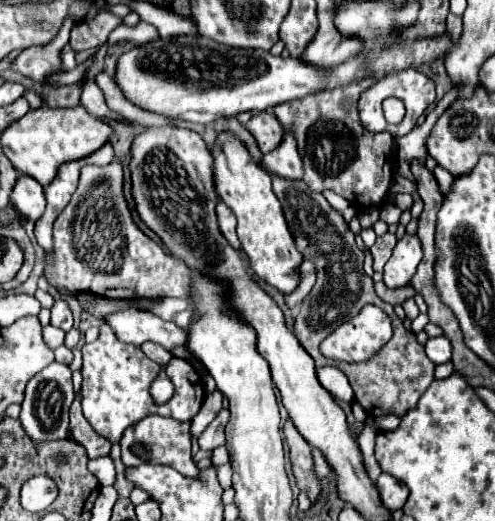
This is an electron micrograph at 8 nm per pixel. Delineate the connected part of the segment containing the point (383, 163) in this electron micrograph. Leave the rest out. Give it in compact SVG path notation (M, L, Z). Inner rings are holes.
M354 83L354 87L342 87L342 91L322 91L322 95L306 95L306 99L274 107L276 119L298 143L304 161L304 183L316 193L334 191L360 209L382 207L394 175L394 137L366 131L358 119L356 101L366 87L370 83Z

